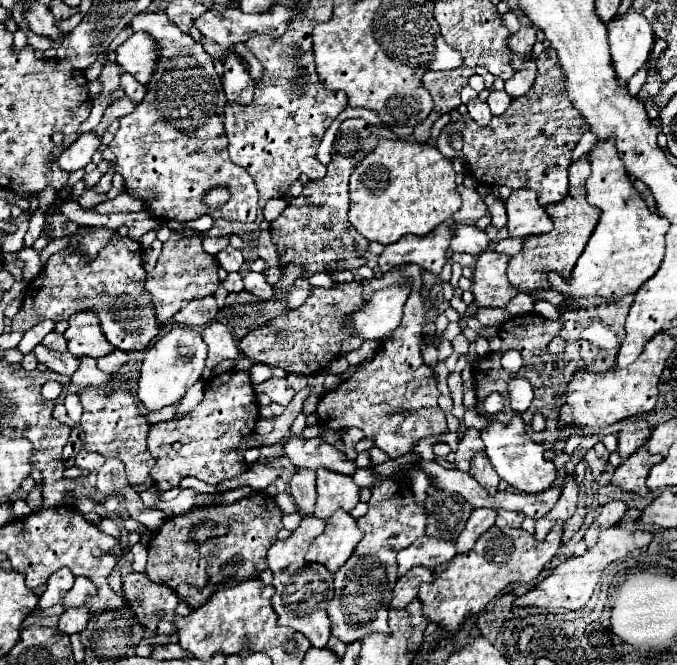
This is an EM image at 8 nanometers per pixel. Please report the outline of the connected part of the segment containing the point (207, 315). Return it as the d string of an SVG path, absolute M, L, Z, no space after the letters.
M206 297L206 299L190 301L188 307L184 307L182 311L178 311L178 315L174 315L174 321L180 325L188 325L188 327L202 327L214 321L216 315L218 315L216 299Z

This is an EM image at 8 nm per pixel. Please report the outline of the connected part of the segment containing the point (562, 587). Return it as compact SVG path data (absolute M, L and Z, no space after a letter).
M610 527L606 531L602 531L598 543L586 551L580 557L570 557L566 561L562 561L552 575L548 575L544 581L540 581L536 585L534 591L522 595L516 599L518 607L546 607L546 609L556 609L556 607L564 607L564 609L580 609L588 603L588 599L592 597L596 585L600 583L600 577L604 573L604 569L614 563L616 559L626 557L628 553L642 549L646 545L650 545L650 541L654 539L654 533L650 531L628 531L622 527Z

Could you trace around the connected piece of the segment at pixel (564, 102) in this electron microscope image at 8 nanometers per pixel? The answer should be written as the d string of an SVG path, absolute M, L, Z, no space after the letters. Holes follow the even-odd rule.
M552 47L544 49L536 57L536 63L538 75L530 93L526 93L522 99L514 99L506 113L492 117L490 125L484 129L480 129L468 115L460 117L458 123L448 123L440 133L436 147L448 159L462 157L470 167L468 171L480 185L532 189L538 195L538 203L544 207L558 203L568 195L568 167L572 163L570 157L578 139L590 129L590 125L582 119L566 95L564 73L556 51ZM448 133L462 135L464 147L460 153L450 147Z

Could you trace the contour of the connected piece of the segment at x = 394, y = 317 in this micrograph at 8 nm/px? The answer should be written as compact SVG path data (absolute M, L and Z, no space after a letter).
M396 283L376 291L374 297L348 319L348 327L362 339L382 339L386 333L394 331L400 325L402 307L408 295L410 283Z

